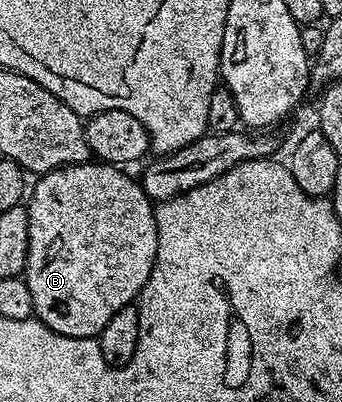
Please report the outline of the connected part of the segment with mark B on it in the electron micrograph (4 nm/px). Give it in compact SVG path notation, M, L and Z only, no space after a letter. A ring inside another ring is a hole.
M98 160L80 162L74 166L61 166L57 170L49 170L38 179L35 187L30 187L29 197L25 202L25 213L29 220L29 256L25 281L33 296L34 317L53 332L64 334L70 338L95 338L113 320L121 308L132 305L138 299L143 285L149 280L149 272L155 263L157 254L157 224L155 223L155 206L143 191L142 185L135 182L127 174L122 174L120 167L115 164L104 164Z

